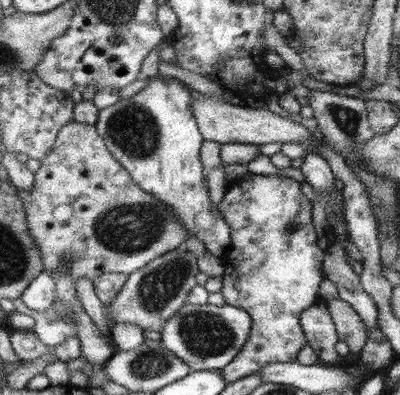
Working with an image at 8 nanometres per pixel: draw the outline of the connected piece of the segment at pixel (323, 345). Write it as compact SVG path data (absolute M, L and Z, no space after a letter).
M324 303L310 306L302 312L300 323L306 343L320 362L334 365L334 362L340 360L341 356L335 351L335 344L339 340Z

